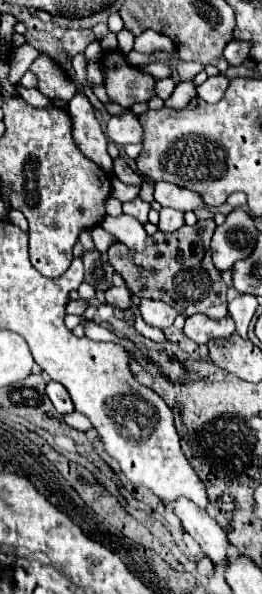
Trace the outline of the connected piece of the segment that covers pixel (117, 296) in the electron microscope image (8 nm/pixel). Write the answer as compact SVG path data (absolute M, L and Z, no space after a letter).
M111 288L105 292L105 298L111 306L119 308L119 310L129 310L131 308L131 294L127 288Z

